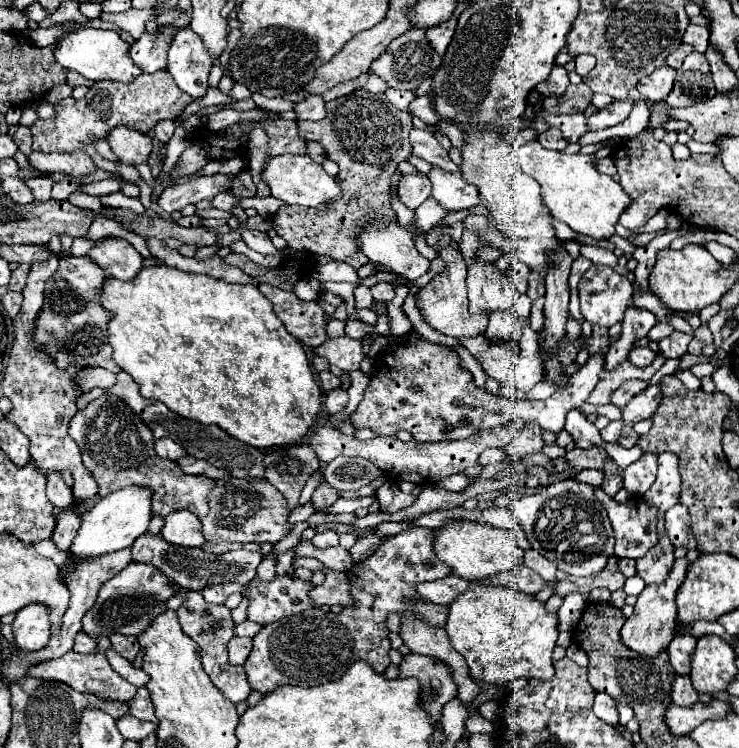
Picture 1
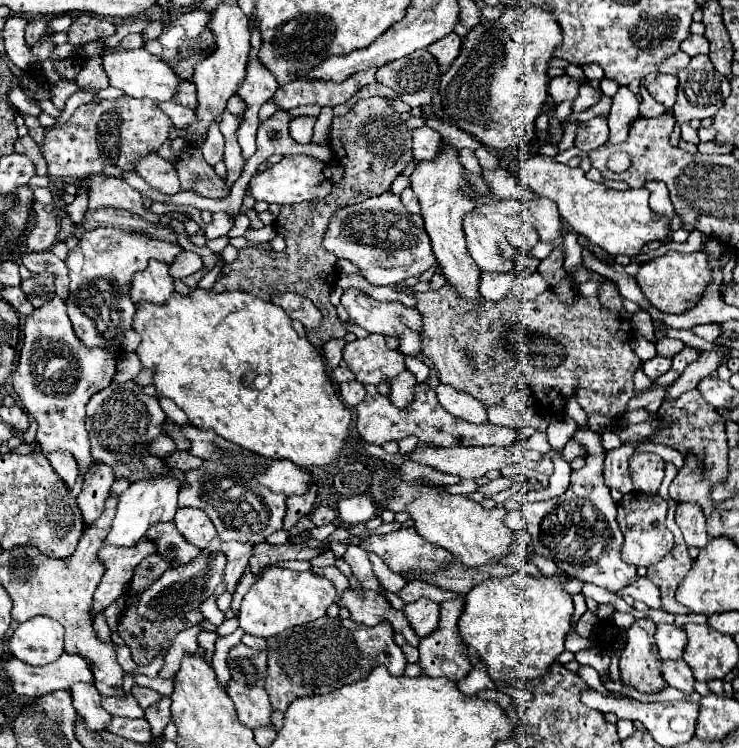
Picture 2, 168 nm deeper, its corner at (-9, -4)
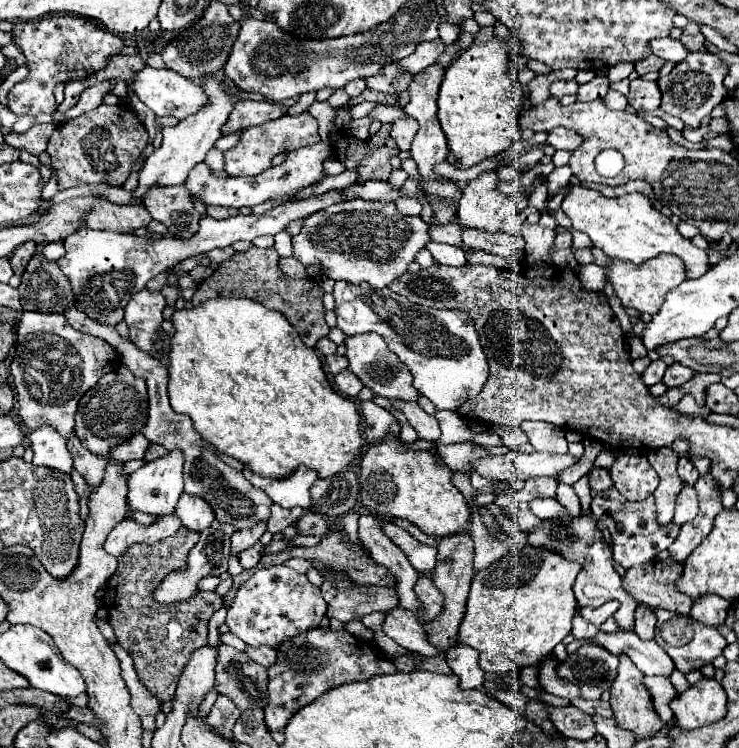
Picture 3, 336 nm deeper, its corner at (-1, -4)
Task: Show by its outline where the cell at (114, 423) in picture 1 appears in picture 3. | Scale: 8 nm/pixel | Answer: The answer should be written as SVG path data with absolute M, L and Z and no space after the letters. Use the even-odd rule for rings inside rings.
M114 368L114 372L108 372L106 376L102 376L102 380L98 380L98 384L94 388L90 388L90 392L86 392L82 396L82 400L78 402L78 412L76 412L76 436L80 438L80 442L94 454L98 456L108 456L108 452L116 446L122 444L122 440L130 438L132 434L136 434L148 416L148 394L146 394L146 382L138 376L132 376L132 372L128 368Z

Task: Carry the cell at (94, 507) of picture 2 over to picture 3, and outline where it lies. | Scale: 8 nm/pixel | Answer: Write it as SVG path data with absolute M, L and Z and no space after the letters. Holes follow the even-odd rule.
M78 436L66 438L66 446L68 446L70 454L74 456L74 468L88 480L88 484L92 486L92 490L98 488L98 482L100 482L102 476L104 476L104 468L106 468L108 458L104 458L104 456L94 456L92 452L88 452L88 450L80 444Z

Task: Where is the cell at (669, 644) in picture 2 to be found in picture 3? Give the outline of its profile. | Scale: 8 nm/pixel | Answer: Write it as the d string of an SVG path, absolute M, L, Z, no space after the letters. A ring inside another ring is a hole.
M638 606L634 612L634 632L642 638L642 640L652 640L654 638L654 630L656 630L656 616L654 610L648 606Z

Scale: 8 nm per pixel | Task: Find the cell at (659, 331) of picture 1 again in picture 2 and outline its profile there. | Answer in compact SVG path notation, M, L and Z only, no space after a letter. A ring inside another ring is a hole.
M704 324L704 326L694 326L694 328L690 328L690 332L692 334L696 334L696 336L700 336L700 338L704 338L704 340L716 340L718 336L720 336L720 328L714 324Z

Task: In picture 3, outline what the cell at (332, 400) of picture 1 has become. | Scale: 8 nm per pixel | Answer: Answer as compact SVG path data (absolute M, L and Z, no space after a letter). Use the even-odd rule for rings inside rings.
M342 370L342 374L336 376L336 386L342 394L346 394L350 398L356 398L358 392L362 390L362 382L350 370Z

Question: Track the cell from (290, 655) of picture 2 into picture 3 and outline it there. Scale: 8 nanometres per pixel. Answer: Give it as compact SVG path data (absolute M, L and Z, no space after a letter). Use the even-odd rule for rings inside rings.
M312 628L288 642L284 642L278 648L278 662L268 668L268 696L270 702L266 706L266 728L268 732L284 730L290 716L294 716L300 708L314 702L318 696L322 696L326 690L336 688L340 684L348 682L360 682L370 680L380 674L394 674L392 660L386 660L378 654L376 646L370 642L364 642L350 632L342 630L336 632L332 628Z

